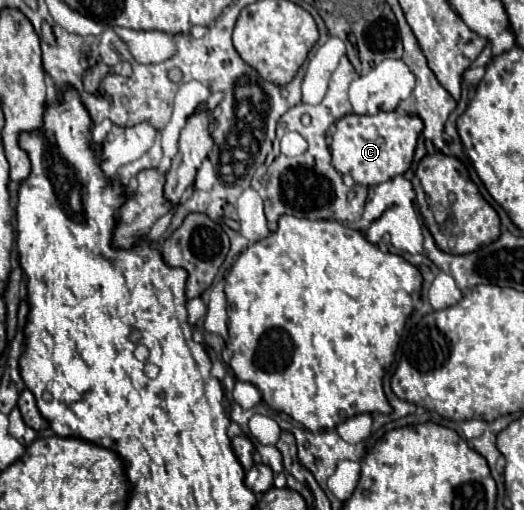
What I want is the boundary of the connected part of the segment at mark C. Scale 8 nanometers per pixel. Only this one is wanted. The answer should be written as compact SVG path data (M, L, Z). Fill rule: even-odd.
M397 110L379 112L375 116L347 114L337 120L337 130L331 136L331 158L337 172L351 176L357 184L373 186L381 184L397 174L409 170L415 154L417 138L423 130L419 116L403 116Z

